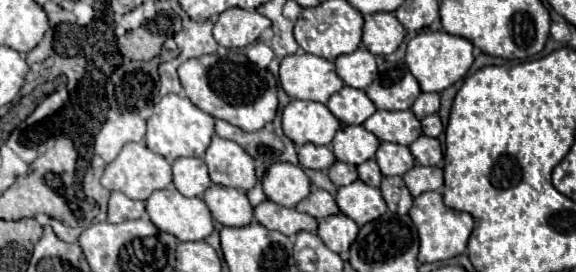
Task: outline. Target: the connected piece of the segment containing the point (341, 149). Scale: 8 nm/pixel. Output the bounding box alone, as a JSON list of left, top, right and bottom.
[332,126,378,166]

